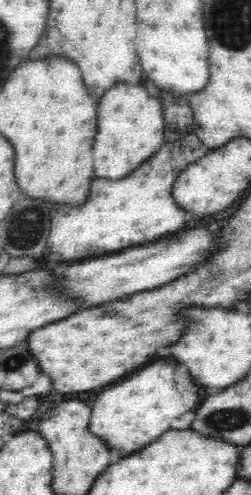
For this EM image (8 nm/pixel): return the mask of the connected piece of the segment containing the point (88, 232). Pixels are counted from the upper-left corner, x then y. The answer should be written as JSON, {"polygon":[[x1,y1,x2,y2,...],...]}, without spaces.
{"polygon":[[158,88,165,124,163,144,145,162,133,168,127,176,117,180,93,178,89,186,89,196,83,206,51,206,51,222,45,258,51,262,63,260,94,259,95,256,123,251,139,244,157,241,181,230,189,218,173,198,173,185,185,167,209,149,193,133,193,115,186,95,173,95,168,90]]}

